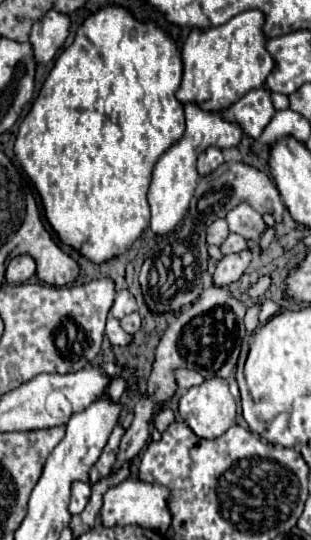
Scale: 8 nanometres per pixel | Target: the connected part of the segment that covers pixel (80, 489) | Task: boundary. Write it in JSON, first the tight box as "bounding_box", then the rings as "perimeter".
{"bounding_box":[69,482,91,514],"perimeter":[[[73,482],[71,486],[71,504],[69,504],[69,512],[71,514],[79,514],[85,504],[89,502],[91,496],[91,486],[85,482]]]}

